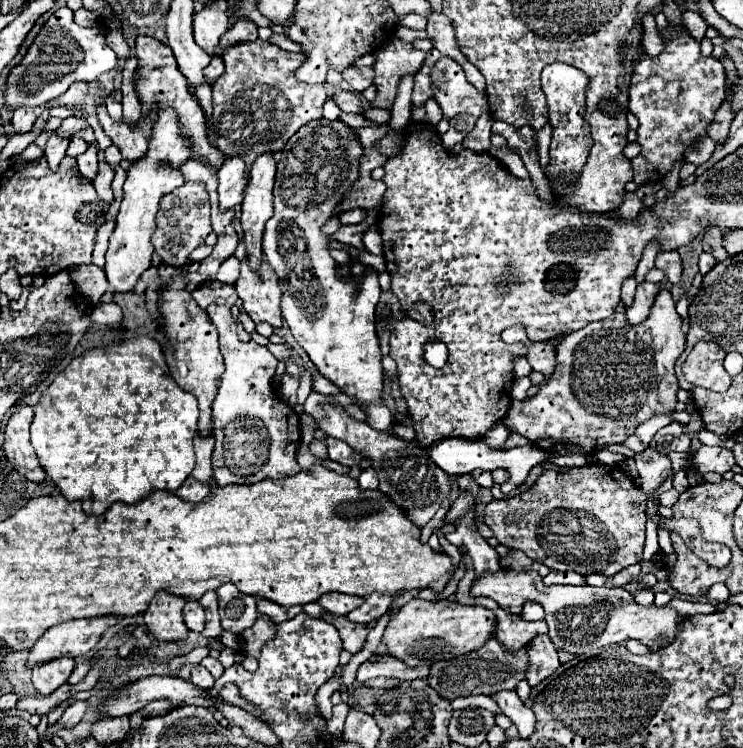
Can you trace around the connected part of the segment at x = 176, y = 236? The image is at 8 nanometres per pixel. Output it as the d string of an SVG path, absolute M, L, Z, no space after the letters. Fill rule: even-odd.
M186 181L182 187L178 187L178 191L172 191L170 195L162 197L158 211L158 227L154 231L152 243L156 253L164 259L166 265L184 267L188 255L204 243L210 231L212 231L210 201L208 201L206 185L202 181Z

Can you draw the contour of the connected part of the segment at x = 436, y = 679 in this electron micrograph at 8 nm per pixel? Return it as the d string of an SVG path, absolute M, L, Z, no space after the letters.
M492 637L490 643L486 643L486 647L482 647L482 651L472 651L470 655L434 663L430 677L428 677L428 685L434 691L438 691L438 695L442 695L450 701L456 697L468 697L468 695L496 695L504 689L516 691L518 683L522 679L526 679L528 665L530 663L528 663L526 647L522 647L516 653L508 653L504 649L504 645L496 637Z

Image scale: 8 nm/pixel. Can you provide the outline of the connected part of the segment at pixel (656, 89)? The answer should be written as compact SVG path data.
M670 25L670 33L672 33L672 41L666 43L666 49L662 55L658 55L658 57L644 55L634 65L634 75L632 75L632 83L630 83L630 105L628 107L640 121L638 143L642 145L640 155L632 159L634 181L638 185L664 179L664 175L668 175L672 171L674 163L680 157L684 157L686 149L692 147L700 137L706 135L706 129L714 119L714 111L726 99L726 71L724 71L722 63L714 57L702 57L700 43L696 39L692 39L686 29L678 29L678 27Z

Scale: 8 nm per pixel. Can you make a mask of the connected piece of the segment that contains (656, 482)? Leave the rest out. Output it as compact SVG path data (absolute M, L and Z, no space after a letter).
M652 447L638 453L634 461L636 461L636 469L642 479L642 491L646 495L656 491L672 475L672 463L668 455L662 455Z

